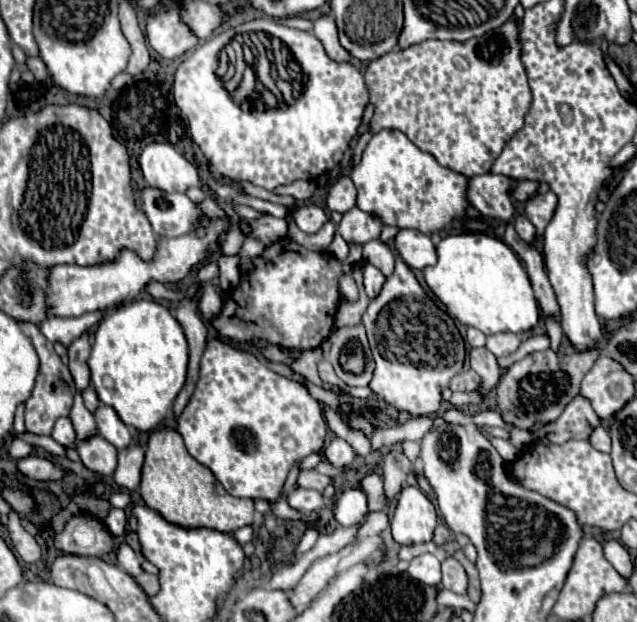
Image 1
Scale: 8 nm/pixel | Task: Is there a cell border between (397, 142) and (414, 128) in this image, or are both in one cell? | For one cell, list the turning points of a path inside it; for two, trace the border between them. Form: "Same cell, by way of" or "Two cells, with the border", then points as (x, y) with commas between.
Two cells, with the border (365, 150), (369, 140), (377, 132), (386, 129), (400, 130), (417, 148), (434, 156), (441, 166), (449, 168), (453, 172), (463, 174), (468, 179)

